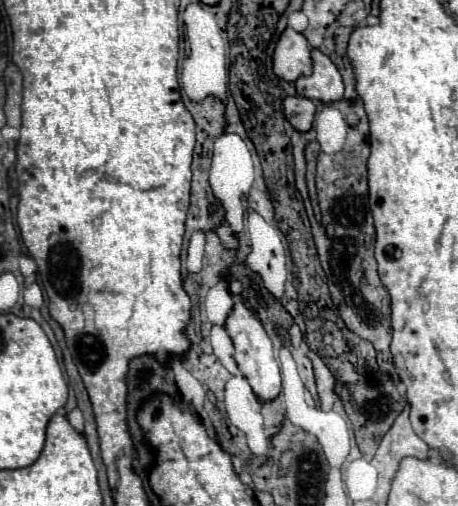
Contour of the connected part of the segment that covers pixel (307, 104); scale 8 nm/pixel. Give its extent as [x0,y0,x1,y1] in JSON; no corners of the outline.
[284,96,316,130]

